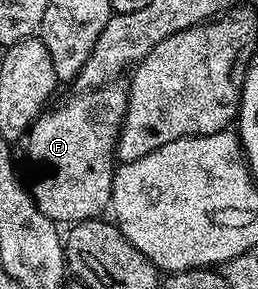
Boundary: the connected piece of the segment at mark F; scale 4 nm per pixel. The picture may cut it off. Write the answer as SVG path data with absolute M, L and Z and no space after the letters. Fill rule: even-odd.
M113 82L100 88L77 91L77 96L70 97L65 104L60 104L57 108L52 106L41 112L26 133L22 147L32 198L36 201L38 210L42 210L42 214L61 225L71 226L81 220L97 219L103 213L100 211L103 208L105 211L111 205L114 171L112 160L114 161L116 156L116 139L120 136L120 128L124 124L128 109L128 88L122 85L123 83Z

